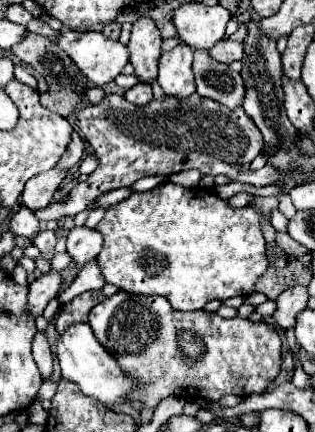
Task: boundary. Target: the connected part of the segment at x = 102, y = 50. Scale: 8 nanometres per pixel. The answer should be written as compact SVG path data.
M61 31L57 45L97 87L111 83L129 63L129 49L97 31Z

